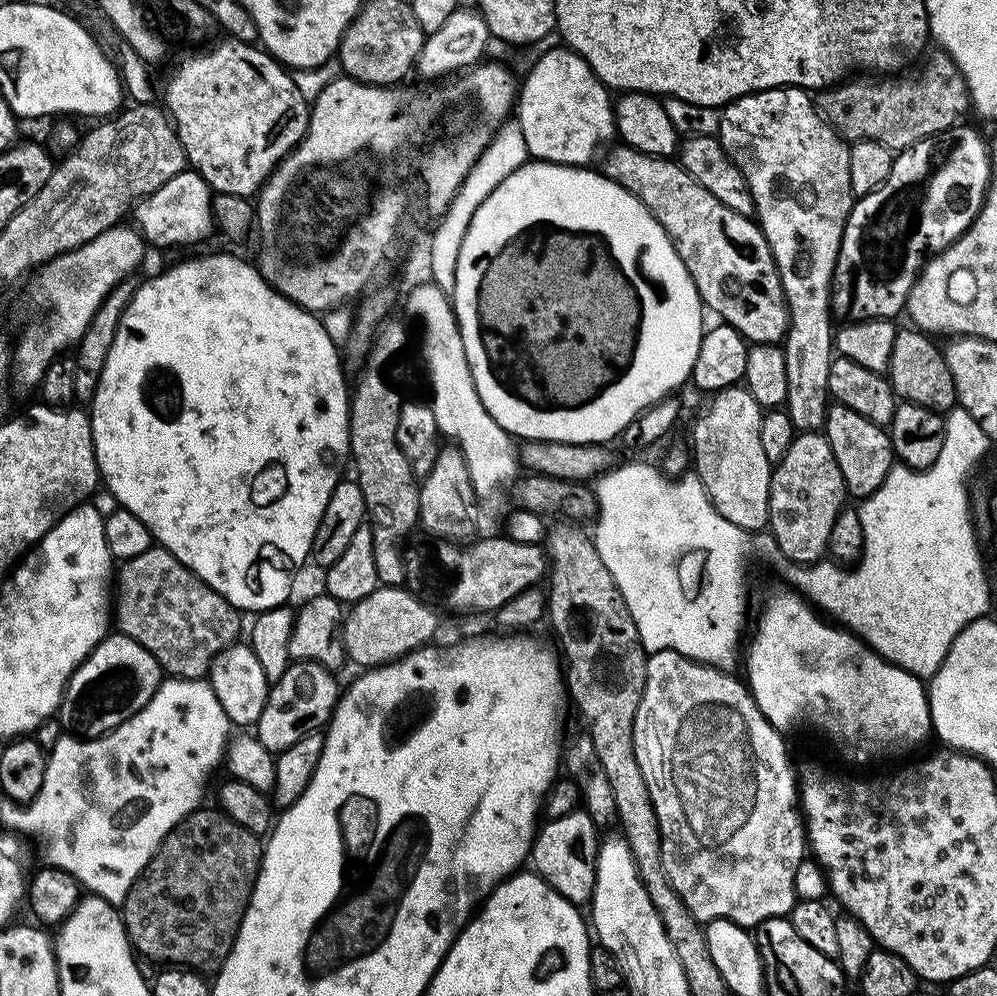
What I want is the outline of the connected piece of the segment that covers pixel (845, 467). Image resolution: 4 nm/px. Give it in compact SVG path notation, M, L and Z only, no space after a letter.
M833 403L829 407L828 415L824 417L822 432L828 437L834 462L838 464L847 488L847 495L863 498L875 494L894 467L892 440L887 431L881 425L870 422L870 418L854 414L854 410L850 410L846 405Z

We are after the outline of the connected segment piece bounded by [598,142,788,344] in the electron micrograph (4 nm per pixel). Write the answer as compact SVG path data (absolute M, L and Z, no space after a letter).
M620 142L617 148L609 147L599 161L599 171L607 180L613 180L622 186L666 230L676 247L676 253L682 258L694 286L698 290L701 301L708 304L721 316L719 318L725 325L732 327L736 332L752 344L780 344L788 332L788 303L782 290L780 275L768 245L768 239L760 229L759 223L752 216L743 216L730 206L722 206L710 190L698 186L694 178L675 159L654 154L642 154L642 150L634 150L630 145Z

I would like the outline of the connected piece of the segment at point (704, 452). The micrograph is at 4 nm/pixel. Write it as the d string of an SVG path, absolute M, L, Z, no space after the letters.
M733 386L717 391L708 409L692 424L694 472L718 514L734 522L743 532L755 534L769 527L772 463L762 451L758 426L762 409L747 387Z

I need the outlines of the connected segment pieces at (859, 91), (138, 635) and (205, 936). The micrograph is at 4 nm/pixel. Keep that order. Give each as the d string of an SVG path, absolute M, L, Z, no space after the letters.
M936 50L927 66L926 75L914 80L904 80L902 76L880 78L878 82L872 80L849 79L830 89L821 91L814 100L821 116L832 125L841 139L846 142L857 140L876 140L894 152L904 151L912 147L919 140L928 136L935 136L939 132L953 127L966 110L971 107L971 96L965 84L964 76L960 74L955 62L943 50Z
M153 546L146 550L146 554L138 554L138 558L130 558L123 561L119 565L118 571L114 576L114 628L119 635L129 636L134 642L138 642L138 646L142 646L149 652L152 657L159 662L161 669L169 677L178 680L198 680L208 675L208 667L214 662L214 658L224 648L230 647L231 644L237 643L240 632L241 613L230 602L226 602L226 598L222 598L222 594L218 594L210 586L206 586L206 582L198 579L191 570L182 562L178 562L178 558L174 558L174 554L170 554L159 546Z
M207 806L197 808L195 812L191 812L186 819L179 820L169 830L168 837L160 843L158 851L152 855L150 862L140 871L138 878L130 886L122 905L122 919L124 929L128 931L128 942L141 957L144 955L148 960L157 960L160 966L179 966L201 974L215 974L226 962L226 958L236 941L238 930L244 921L248 904L252 901L252 891L260 873L262 859L261 837L255 836L253 832L246 830L242 825L234 823L226 813L217 810L215 807L212 808L207 808Z

